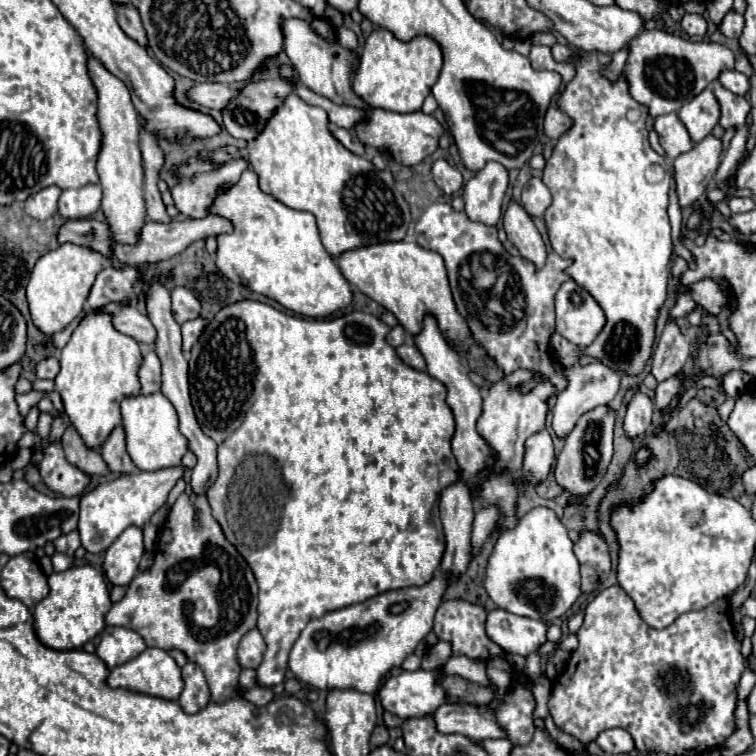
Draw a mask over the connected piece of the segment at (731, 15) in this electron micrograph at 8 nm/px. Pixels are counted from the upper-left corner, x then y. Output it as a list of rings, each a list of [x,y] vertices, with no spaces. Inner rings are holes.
[[[729,10],[729,12],[723,16],[723,20],[721,20],[721,24],[719,24],[719,30],[721,30],[727,38],[739,38],[739,34],[741,34],[741,30],[743,30],[743,22],[745,22],[745,20],[743,20],[741,14]]]

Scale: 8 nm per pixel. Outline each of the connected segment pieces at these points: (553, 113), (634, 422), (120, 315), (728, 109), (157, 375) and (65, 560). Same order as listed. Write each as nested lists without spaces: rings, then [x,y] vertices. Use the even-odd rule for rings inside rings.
[[[551,104],[549,112],[545,114],[545,122],[543,122],[545,136],[549,136],[551,140],[557,140],[561,134],[567,132],[569,126],[571,126],[571,118],[565,116],[555,104]]]
[[[637,390],[627,404],[627,414],[625,414],[625,432],[631,438],[637,438],[651,426],[653,418],[653,402],[647,394]]]
[[[135,306],[133,308],[121,308],[115,316],[113,316],[113,324],[119,332],[135,338],[137,342],[141,342],[145,348],[153,346],[157,340],[157,330],[153,328],[151,320],[141,314]]]
[[[717,80],[713,82],[713,92],[721,104],[721,120],[719,124],[729,130],[729,128],[741,128],[745,124],[745,118],[751,110],[749,102],[743,96],[737,96],[733,92],[729,92],[727,88],[723,88]]]
[[[151,348],[145,350],[137,376],[141,382],[141,394],[153,394],[161,388],[161,366],[157,354]]]
[[[55,552],[55,554],[51,556],[51,562],[53,562],[53,568],[55,568],[57,572],[63,572],[63,570],[67,570],[67,568],[73,564],[73,558]]]

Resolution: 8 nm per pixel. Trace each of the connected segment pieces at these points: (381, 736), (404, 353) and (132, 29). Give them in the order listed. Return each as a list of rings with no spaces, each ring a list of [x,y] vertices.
[[[377,726],[375,732],[373,732],[373,736],[371,736],[371,744],[373,744],[375,748],[379,748],[379,746],[385,746],[387,742],[389,742],[389,732],[387,732],[387,728],[385,728],[385,726]]]
[[[411,342],[401,344],[397,348],[397,354],[407,366],[411,366],[415,370],[425,370],[425,360],[423,360],[423,356],[421,356],[421,352],[419,352],[419,348],[415,344],[411,344]]]
[[[127,2],[127,4],[117,4],[117,22],[121,26],[121,30],[131,36],[133,40],[137,40],[139,44],[147,46],[147,36],[145,36],[145,30],[143,30],[143,24],[141,24],[141,18],[139,18],[139,12],[137,8]]]

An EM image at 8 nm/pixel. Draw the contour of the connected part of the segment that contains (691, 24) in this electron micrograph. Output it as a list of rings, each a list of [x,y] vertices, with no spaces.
[[[685,14],[683,20],[681,20],[681,26],[689,36],[695,36],[695,34],[703,36],[707,32],[707,22],[699,14]]]

